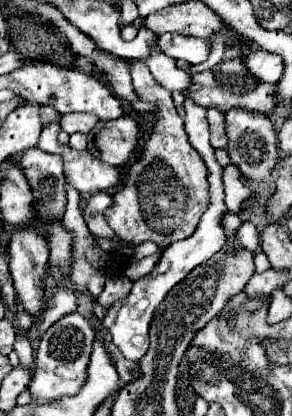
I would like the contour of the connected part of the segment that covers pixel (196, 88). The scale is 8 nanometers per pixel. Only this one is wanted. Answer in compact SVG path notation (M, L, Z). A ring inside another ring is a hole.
M240 58L230 60L230 62L222 62L210 70L192 74L190 80L192 80L190 88L182 90L182 94L198 106L204 106L204 108L214 106L222 112L230 110L232 106L240 106L240 108L256 110L256 112L264 112L264 114L272 112L272 90L274 90L274 86L260 86L260 82L252 82L252 78L248 78L248 72L244 70L244 64Z

